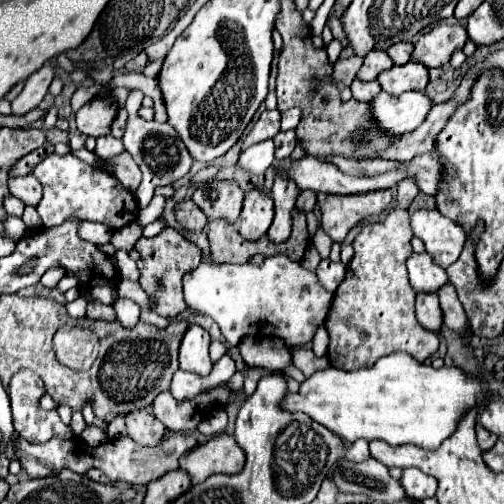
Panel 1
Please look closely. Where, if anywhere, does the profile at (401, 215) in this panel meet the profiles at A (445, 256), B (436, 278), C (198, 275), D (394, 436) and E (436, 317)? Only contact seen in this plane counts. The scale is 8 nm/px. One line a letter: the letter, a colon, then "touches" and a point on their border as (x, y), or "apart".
A: touches (411, 226)
B: touches (407, 274)
C: touches (329, 308)
D: touches (377, 360)
E: touches (417, 318)

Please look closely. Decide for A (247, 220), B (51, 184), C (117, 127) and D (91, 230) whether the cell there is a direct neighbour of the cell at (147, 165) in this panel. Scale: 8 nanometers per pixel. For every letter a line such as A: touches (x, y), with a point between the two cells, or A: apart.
A: apart
B: touches (135, 202)
C: touches (125, 122)
D: apart

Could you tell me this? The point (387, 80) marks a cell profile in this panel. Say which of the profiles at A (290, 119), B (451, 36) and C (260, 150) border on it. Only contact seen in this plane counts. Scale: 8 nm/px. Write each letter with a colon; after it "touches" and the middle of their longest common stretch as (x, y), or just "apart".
A: apart
B: touches (420, 63)
C: apart

